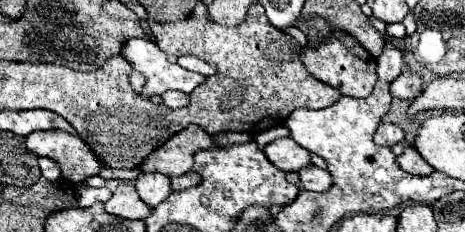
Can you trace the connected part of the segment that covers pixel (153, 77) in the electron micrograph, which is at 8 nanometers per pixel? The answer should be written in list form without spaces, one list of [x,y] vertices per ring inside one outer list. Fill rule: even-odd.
[[[146,38],[128,40],[120,56],[124,56],[136,72],[144,74],[144,98],[146,94],[164,94],[166,90],[180,90],[190,94],[206,80],[206,76],[202,74],[188,72],[182,66],[172,64],[166,54],[152,40]]]

